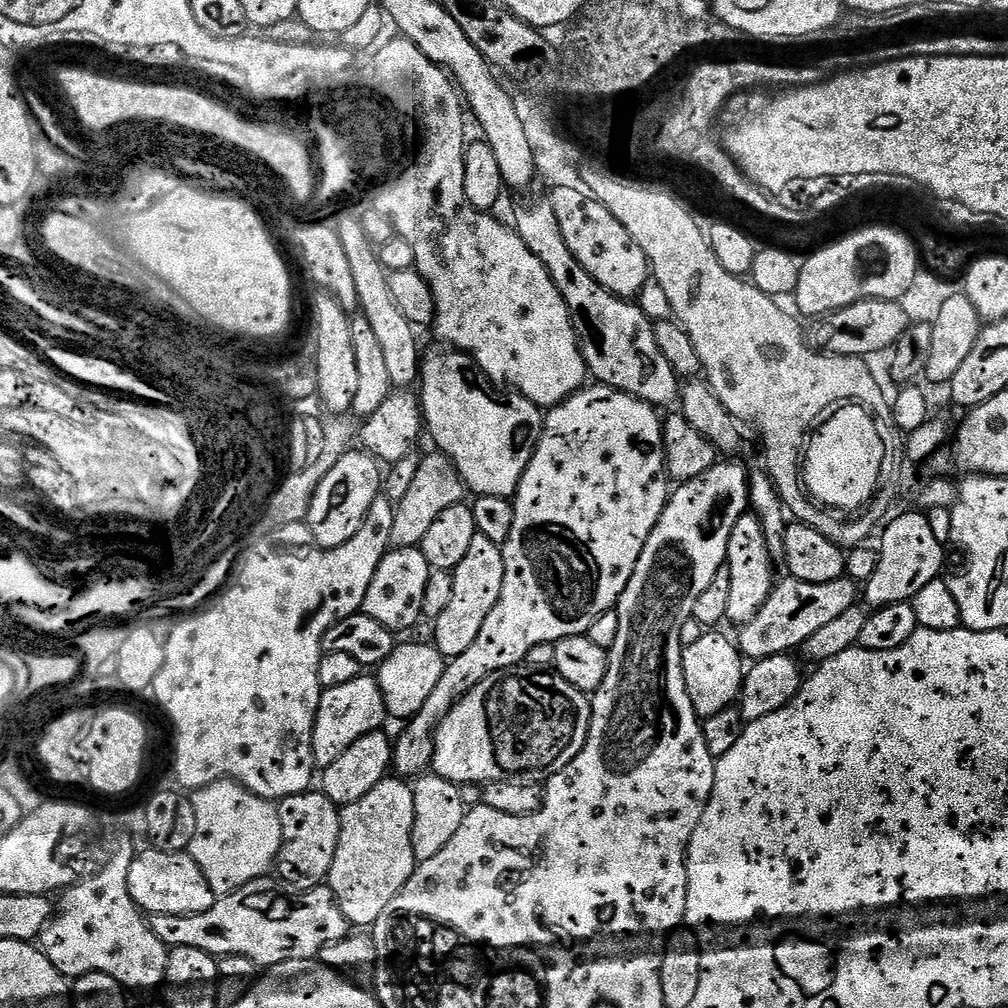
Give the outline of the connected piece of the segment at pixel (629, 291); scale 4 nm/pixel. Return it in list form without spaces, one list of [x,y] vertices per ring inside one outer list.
[[[559,187],[551,189],[550,202],[554,206],[558,226],[562,226],[562,238],[566,238],[566,246],[570,246],[570,254],[574,254],[578,262],[582,262],[582,270],[586,270],[586,274],[590,274],[590,278],[594,278],[598,286],[610,290],[610,294],[624,300],[632,300],[647,286],[648,280],[650,284],[650,265],[642,246],[638,246],[638,242],[630,238],[630,230],[626,230],[626,226],[622,226],[622,222],[618,222],[618,218],[614,218],[614,214],[606,210],[606,206],[597,202],[591,192],[574,190],[573,187]]]

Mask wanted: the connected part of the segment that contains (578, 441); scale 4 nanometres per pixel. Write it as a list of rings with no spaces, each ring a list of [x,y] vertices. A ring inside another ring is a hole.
[[[600,382],[591,388],[585,386],[574,393],[569,400],[564,400],[554,408],[547,409],[544,418],[544,429],[540,435],[538,446],[530,458],[530,466],[526,466],[526,474],[522,474],[522,482],[518,486],[514,497],[514,526],[510,526],[510,538],[502,545],[504,550],[504,577],[502,578],[502,594],[490,610],[486,622],[482,622],[482,630],[478,630],[478,638],[474,638],[470,650],[466,654],[451,657],[444,665],[442,678],[438,678],[438,686],[434,686],[434,694],[426,698],[422,710],[417,716],[407,721],[404,733],[395,737],[392,750],[392,768],[395,775],[400,778],[416,778],[429,771],[432,763],[432,737],[436,735],[436,726],[440,719],[451,710],[452,705],[460,700],[478,682],[482,682],[487,676],[496,672],[507,672],[523,665],[528,659],[530,650],[534,646],[543,644],[556,645],[559,640],[565,640],[571,636],[583,636],[587,633],[588,627],[596,621],[599,616],[615,609],[620,596],[626,590],[630,578],[634,574],[634,566],[638,566],[638,558],[646,546],[646,538],[654,530],[658,518],[664,513],[670,495],[670,477],[668,466],[664,459],[664,426],[661,413],[656,413],[644,400],[639,400],[639,395],[631,392],[624,392],[621,388],[611,388],[606,382]]]

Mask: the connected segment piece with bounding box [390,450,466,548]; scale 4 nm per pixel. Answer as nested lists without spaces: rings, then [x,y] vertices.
[[[432,450],[428,457],[420,460],[418,470],[414,474],[414,482],[410,482],[410,490],[405,497],[395,501],[394,530],[390,530],[392,548],[414,548],[426,538],[426,530],[434,523],[434,518],[442,514],[442,510],[450,510],[450,506],[461,503],[465,499],[464,480],[449,456],[439,450]]]

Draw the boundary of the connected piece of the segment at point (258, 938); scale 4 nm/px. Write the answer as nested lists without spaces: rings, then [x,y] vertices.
[[[272,878],[246,882],[246,886],[234,890],[229,896],[219,897],[216,904],[202,914],[152,916],[152,929],[169,949],[197,948],[217,958],[241,956],[250,958],[250,962],[264,970],[295,960],[316,960],[322,949],[348,936],[349,922],[331,888],[317,886],[272,893],[275,883],[277,881]]]

